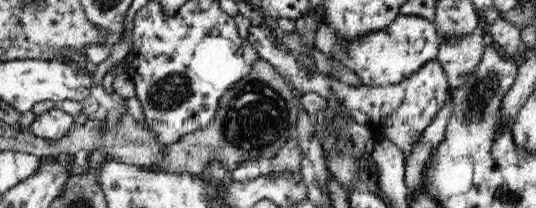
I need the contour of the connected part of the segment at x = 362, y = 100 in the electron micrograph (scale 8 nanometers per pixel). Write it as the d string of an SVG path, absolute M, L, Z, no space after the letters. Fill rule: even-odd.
M253 25L249 28L248 45L255 46L260 57L267 60L291 87L303 94L315 91L326 101L338 99L338 103L344 105L346 112L355 118L355 122L368 128L378 139L387 139L395 143L406 158L412 151L413 143L419 141L424 129L446 104L450 87L445 70L437 58L425 63L410 78L404 79L401 83L379 87L367 85L355 87L337 78L329 78L329 75L318 71L312 71L310 74L305 72L299 56L283 48L283 44L275 44L273 39L274 37L270 37L266 29L253 27Z

